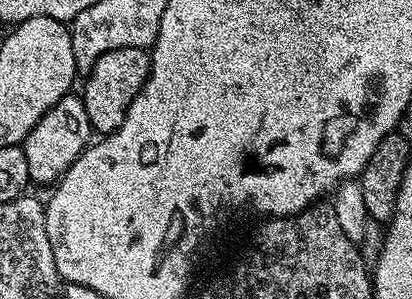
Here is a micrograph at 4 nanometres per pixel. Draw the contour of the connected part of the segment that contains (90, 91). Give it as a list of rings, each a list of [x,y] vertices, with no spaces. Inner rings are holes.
[[[122,47],[114,51],[106,51],[97,59],[94,67],[87,70],[82,96],[86,115],[90,119],[93,130],[97,134],[113,133],[126,119],[130,103],[142,91],[148,81],[152,59],[147,48]]]

